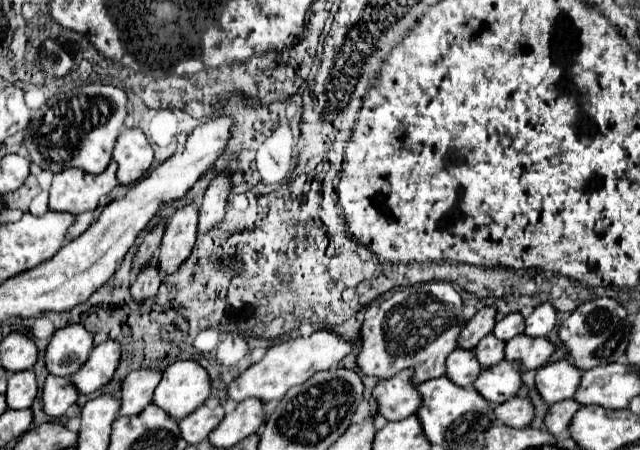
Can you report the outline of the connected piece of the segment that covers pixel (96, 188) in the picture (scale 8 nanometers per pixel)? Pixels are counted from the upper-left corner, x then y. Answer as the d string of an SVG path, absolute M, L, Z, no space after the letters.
M111 162L105 172L93 176L89 172L69 168L55 174L51 184L49 208L57 212L81 214L87 210L95 210L99 198L109 194L117 186L117 164Z

